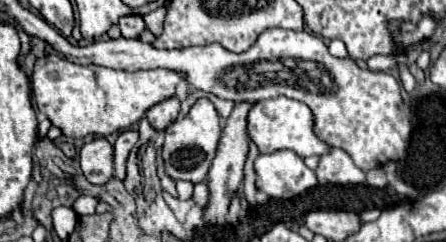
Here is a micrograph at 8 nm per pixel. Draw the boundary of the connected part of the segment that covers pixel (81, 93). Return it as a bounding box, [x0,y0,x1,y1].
[33,54,183,138]

